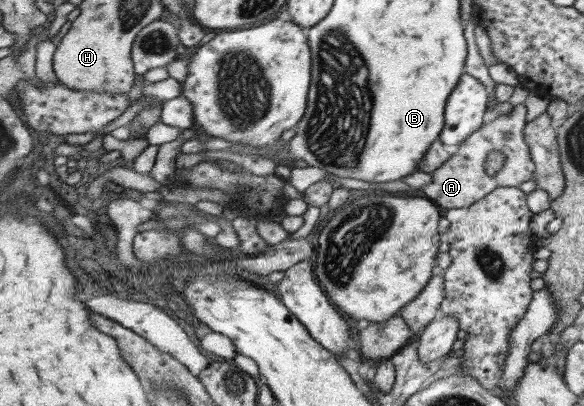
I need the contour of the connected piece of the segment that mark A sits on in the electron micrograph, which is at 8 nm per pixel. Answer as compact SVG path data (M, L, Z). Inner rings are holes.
M524 104L513 106L509 114L499 115L488 123L482 123L477 131L471 133L469 137L466 137L458 144L457 153L447 158L447 161L439 166L439 169L429 174L431 182L421 188L423 196L435 203L440 210L445 211L447 209L465 208L479 201L485 195L492 193L497 187L517 188L521 183L532 180L535 169L528 153L528 147L523 141L523 128L525 124L526 107ZM492 149L501 152L505 156L505 164L495 175L489 176L481 168L481 164Z

